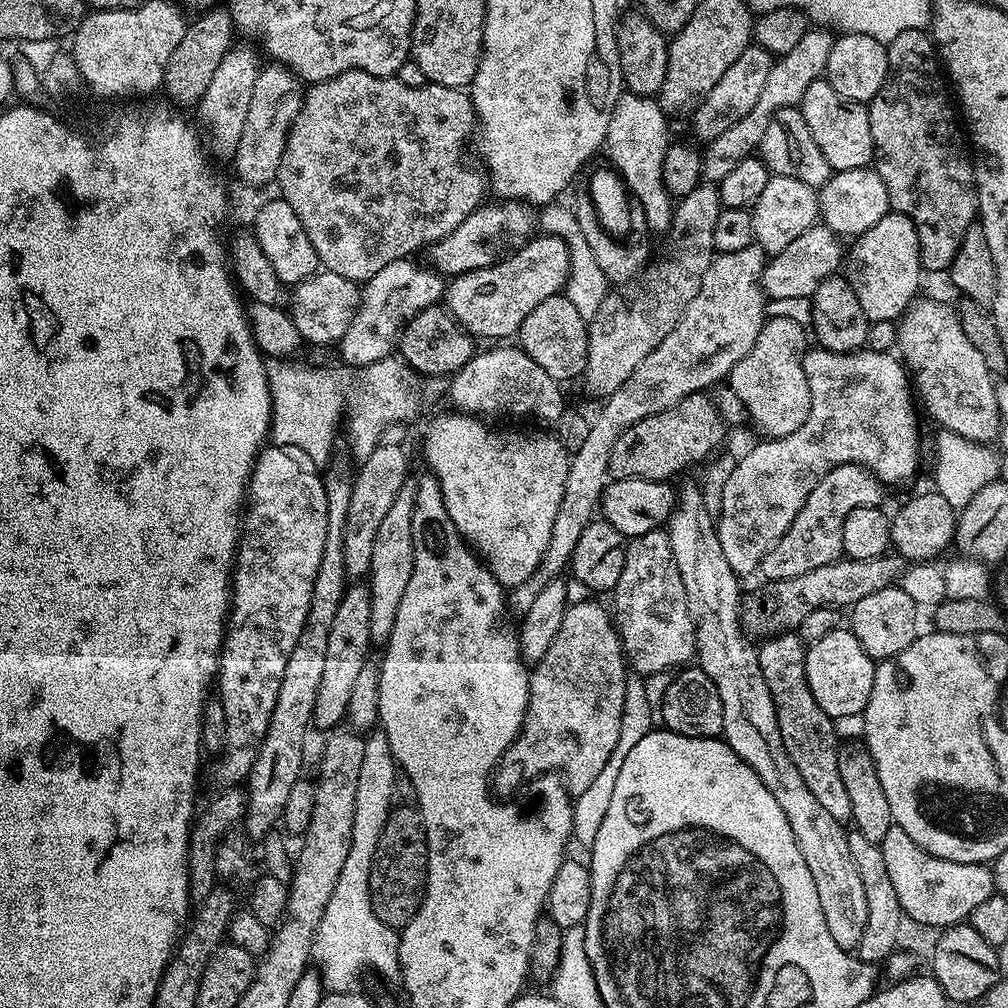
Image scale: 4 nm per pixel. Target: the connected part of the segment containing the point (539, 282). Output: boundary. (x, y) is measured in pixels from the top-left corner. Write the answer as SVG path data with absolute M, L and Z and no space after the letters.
M540 234L494 266L451 277L442 300L469 336L488 340L484 342L504 342L507 336L515 337L519 333L534 306L565 291L569 270L570 254L564 242L557 236Z

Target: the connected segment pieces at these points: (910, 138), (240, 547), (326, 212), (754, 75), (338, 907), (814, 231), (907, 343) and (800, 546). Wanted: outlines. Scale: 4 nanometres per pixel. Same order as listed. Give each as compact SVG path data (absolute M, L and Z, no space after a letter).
M919 28L902 30L902 34L888 41L886 47L888 80L884 89L866 105L870 118L874 167L882 182L886 182L891 211L906 214L906 218L910 218L918 230L921 269L925 273L947 273L954 262L954 254L958 254L958 246L962 246L962 238L966 238L966 230L978 216L974 160L962 124L956 121L957 109L954 104L952 109L952 104L948 101L950 88L949 85L948 88L944 85L944 76L940 73L940 64L932 49L934 41L931 35Z
M272 444L261 448L248 480L240 543L236 545L236 562L232 569L232 599L224 625L224 644L220 647L218 688L220 684L224 740L228 743L228 753L216 764L216 776L221 785L239 785L252 769L252 759L264 740L274 702L278 700L278 686L282 686L286 661L294 651L298 634L302 634L310 610L310 594L314 590L318 562L322 562L322 546L326 546L326 490L321 469L294 446Z
M346 70L334 78L324 80L320 84L313 84L304 92L304 104L296 115L296 121L288 131L286 150L282 154L280 169L275 178L275 183L280 184L279 195L298 214L298 222L302 222L302 230L306 230L306 238L310 238L310 246L320 259L323 271L340 274L343 278L355 282L363 282L374 278L382 266L390 266L390 262L411 257L412 252L427 249L428 245L441 240L446 234L458 230L466 218L485 203L484 188L486 192L486 176L479 167L471 168L464 161L464 143L472 132L472 127L477 127L476 111L472 105L472 97L467 91L438 86L425 82L422 86L406 86L395 76L374 76L362 70Z
M755 42L748 45L742 54L738 54L738 59L732 63L718 78L718 83L714 85L714 90L706 94L706 98L691 113L692 132L697 136L695 139L700 142L707 142L718 138L718 134L724 133L734 122L746 118L750 110L754 110L754 102L758 102L758 94L762 94L762 86L766 86L766 74L772 68L774 57L765 48L760 48Z
M379 730L367 733L364 741L364 757L362 758L362 774L358 774L358 790L356 791L356 809L354 810L354 822L352 823L352 841L346 854L346 860L342 866L340 877L334 886L334 892L330 894L330 900L326 902L324 916L316 928L316 935L312 942L312 960L318 965L320 983L328 992L351 992L357 987L364 968L376 968L377 972L386 977L395 979L400 972L400 934L395 928L391 928L372 909L372 899L368 893L368 875L374 858L374 850L378 838L384 829L384 823L388 820L388 814L393 807L392 787L396 784L398 769L396 760L392 756L390 744L386 734Z
M823 223L813 224L810 230L798 234L786 250L775 253L765 263L764 273L760 279L760 284L764 288L764 295L768 300L781 300L782 298L802 298L812 297L814 290L822 286L822 282L827 276L837 275L842 268L842 248L840 252L841 237Z
M916 298L905 309L895 328L899 359L910 373L922 408L924 403L925 410L940 423L941 429L983 445L995 441L1000 434L997 383L992 372L986 370L986 362L982 362L978 350L974 350L966 334L962 334L959 315L936 300Z
M843 464L814 490L810 490L810 498L798 510L794 522L778 538L776 545L764 556L763 562L759 566L759 571L764 572L763 579L785 580L786 578L798 578L798 574L806 574L809 570L818 570L818 566L826 566L830 562L841 559L844 556L844 547L842 546L842 526L846 526L846 514L855 508L875 508L883 505L885 485L870 470L866 470L857 464Z

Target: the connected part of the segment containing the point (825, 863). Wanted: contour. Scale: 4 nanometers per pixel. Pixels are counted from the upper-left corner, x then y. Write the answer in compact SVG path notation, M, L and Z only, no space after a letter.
M688 480L678 488L666 531L674 562L678 566L678 574L682 574L682 586L686 590L690 618L696 627L695 659L698 661L698 667L710 678L710 682L718 686L718 698L722 698L723 739L732 747L734 754L741 756L754 770L754 774L762 778L762 786L766 786L766 790L774 794L778 806L782 806L782 814L786 814L786 822L790 822L794 842L798 842L798 850L802 850L802 858L814 878L814 890L818 890L818 902L826 918L826 930L830 930L830 938L838 942L842 949L859 949L862 930L866 928L866 886L862 886L862 874L858 874L858 866L850 854L848 832L845 825L839 824L831 817L819 804L818 798L810 794L806 782L802 782L802 774L798 774L798 766L790 762L790 754L786 754L786 746L782 746L782 734L778 730L774 702L770 698L766 678L762 678L762 666L758 666L758 648L755 643L751 644L753 641L746 635L742 623L741 581L730 562L726 562L726 554L722 554L722 542L718 542L716 521L706 510L704 494L697 481L695 484L694 481Z

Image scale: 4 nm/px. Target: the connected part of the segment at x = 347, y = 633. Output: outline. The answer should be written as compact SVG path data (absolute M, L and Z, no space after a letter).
M352 582L347 585L342 602L338 602L338 611L335 612L334 623L330 626L330 639L326 645L326 667L322 670L322 682L318 682L312 710L312 724L315 727L332 730L347 717L354 681L362 666L369 663L368 648L370 649L371 644L370 590L367 583Z

